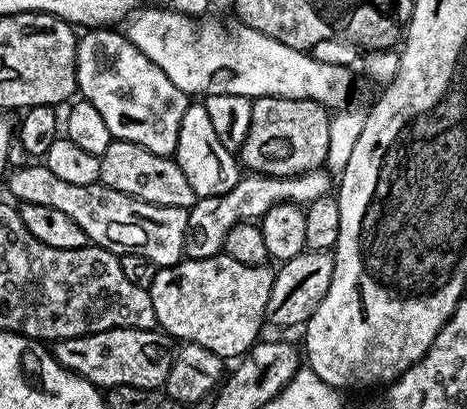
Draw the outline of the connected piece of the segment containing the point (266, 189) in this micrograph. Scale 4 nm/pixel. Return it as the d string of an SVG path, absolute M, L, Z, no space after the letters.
M323 167L298 173L295 177L266 177L264 173L240 176L239 182L225 195L198 198L187 210L183 256L187 259L215 257L223 252L225 235L229 235L229 231L242 221L258 222L271 207L277 207L286 201L304 207L312 205L317 199L328 196L332 189L332 174Z

